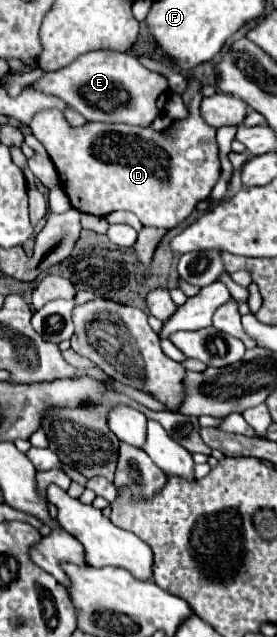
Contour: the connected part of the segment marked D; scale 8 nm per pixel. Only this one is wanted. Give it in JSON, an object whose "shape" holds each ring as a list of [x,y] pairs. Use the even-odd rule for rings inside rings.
{"shape":[[[191,79],[189,89],[183,93],[189,117],[183,121],[175,121],[173,127],[161,133],[153,131],[151,127],[141,129],[131,125],[107,125],[107,123],[85,123],[83,127],[71,127],[65,121],[63,111],[59,109],[43,109],[41,113],[35,113],[33,119],[27,123],[27,127],[37,137],[37,141],[47,149],[51,161],[59,171],[61,185],[77,211],[95,217],[105,217],[113,211],[131,211],[139,217],[143,225],[173,229],[193,213],[199,201],[205,201],[209,197],[221,175],[215,129],[209,127],[199,115],[199,103],[203,99],[199,89],[201,85],[195,79]]]}

